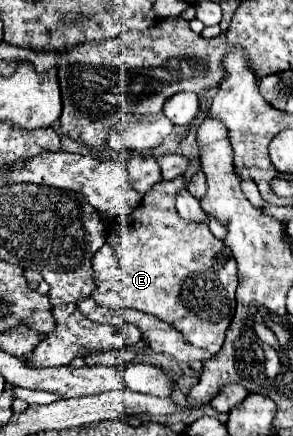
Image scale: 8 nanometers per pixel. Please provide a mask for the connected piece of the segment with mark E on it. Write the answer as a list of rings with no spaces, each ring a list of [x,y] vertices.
[[[176,178],[170,182],[154,184],[144,196],[142,204],[128,216],[118,216],[108,226],[108,236],[104,246],[94,254],[94,292],[92,298],[110,310],[134,308],[152,314],[172,328],[182,332],[182,336],[196,348],[216,354],[226,338],[226,330],[234,316],[234,292],[238,286],[238,268],[228,246],[214,238],[206,224],[182,220],[174,208],[176,188],[184,188],[186,180]]]

